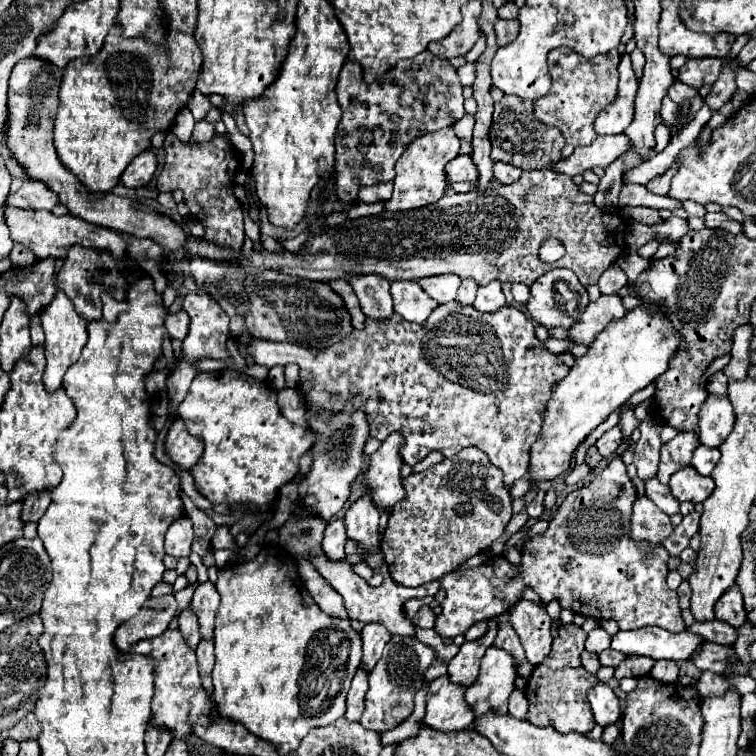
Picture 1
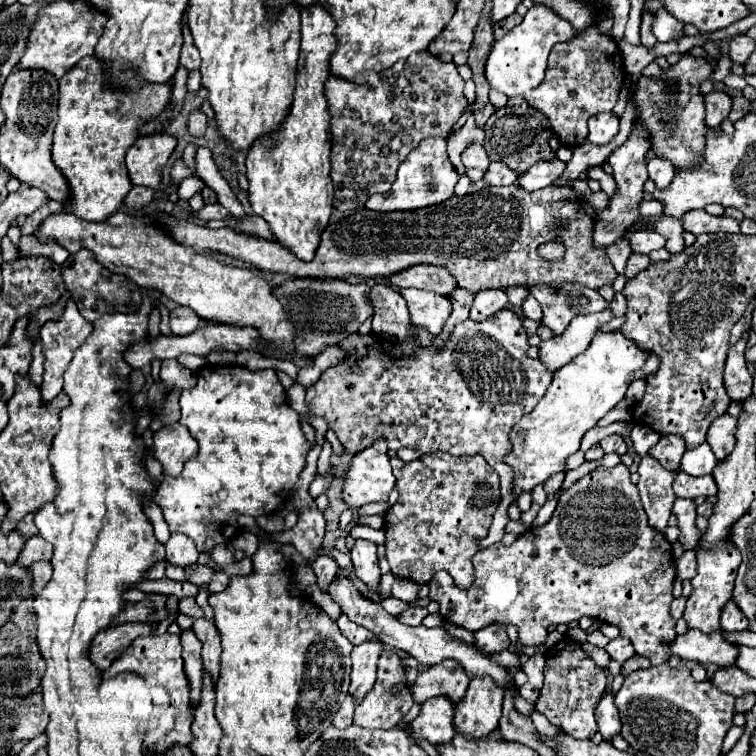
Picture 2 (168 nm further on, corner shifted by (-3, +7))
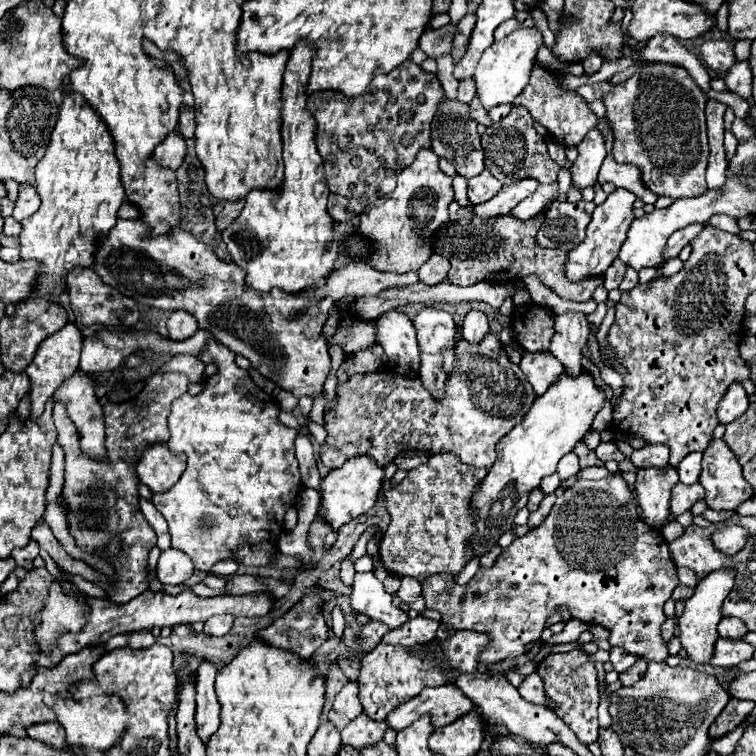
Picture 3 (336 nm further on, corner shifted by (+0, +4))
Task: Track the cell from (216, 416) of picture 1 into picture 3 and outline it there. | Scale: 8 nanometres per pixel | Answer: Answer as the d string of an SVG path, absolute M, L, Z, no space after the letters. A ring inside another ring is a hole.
M211 340L199 358L203 358L203 362L215 362L219 372L205 378L203 390L197 396L183 394L173 402L169 416L171 438L167 446L173 452L187 454L187 468L177 484L165 492L153 494L153 504L169 522L171 546L185 550L197 570L209 570L215 562L225 558L233 558L245 566L297 568L297 558L279 556L275 564L271 564L271 554L277 552L275 540L283 532L283 516L295 506L301 490L301 474L293 444L299 432L279 420L279 406L273 396L261 390L251 380L249 372L235 364L235 356L227 347Z

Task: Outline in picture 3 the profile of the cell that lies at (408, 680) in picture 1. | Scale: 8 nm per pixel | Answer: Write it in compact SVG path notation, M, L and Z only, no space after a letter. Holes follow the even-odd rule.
M363 712L341 730L341 738L343 738L343 744L363 748L383 740L383 734L387 732L387 728L389 728L387 720L373 720Z

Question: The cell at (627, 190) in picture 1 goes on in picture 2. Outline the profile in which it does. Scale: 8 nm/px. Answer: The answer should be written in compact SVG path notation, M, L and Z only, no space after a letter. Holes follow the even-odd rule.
M696 209L684 215L682 229L690 231L694 235L700 233L714 233L714 231L726 231L726 233L740 233L740 223L732 217L714 217L706 213L704 209Z

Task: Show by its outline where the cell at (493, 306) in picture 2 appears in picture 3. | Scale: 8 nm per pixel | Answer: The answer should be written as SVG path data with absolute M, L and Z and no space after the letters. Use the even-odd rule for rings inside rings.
M469 310L463 320L463 338L469 342L483 340L483 336L489 332L489 320L483 310Z

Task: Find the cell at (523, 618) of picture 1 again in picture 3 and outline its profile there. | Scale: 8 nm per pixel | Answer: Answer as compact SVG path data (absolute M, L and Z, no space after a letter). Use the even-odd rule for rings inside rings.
M537 672L529 674L523 678L521 686L519 686L519 694L531 702L531 704L541 704L541 706L549 706L549 702L545 700L545 694L543 694L543 682L539 678Z

